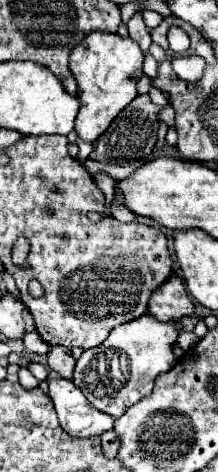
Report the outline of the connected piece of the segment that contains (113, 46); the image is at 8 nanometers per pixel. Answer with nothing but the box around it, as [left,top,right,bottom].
[70,32,142,142]

